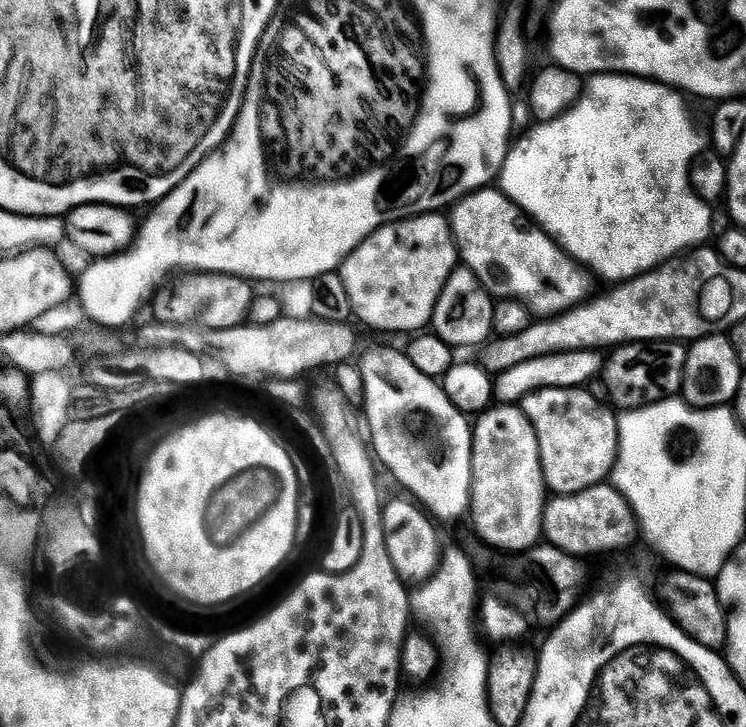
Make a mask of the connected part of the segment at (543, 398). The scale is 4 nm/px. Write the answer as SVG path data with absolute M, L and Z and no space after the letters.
M587 387L543 388L522 401L524 417L536 435L545 489L556 496L573 496L605 483L616 465L617 417L612 417L613 413L598 404L588 391Z

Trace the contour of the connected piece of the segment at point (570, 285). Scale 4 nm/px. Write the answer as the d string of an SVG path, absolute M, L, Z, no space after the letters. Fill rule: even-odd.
M489 186L478 192L470 192L464 199L457 200L450 212L450 225L463 267L469 268L480 279L481 287L491 292L493 297L519 300L537 317L547 318L558 316L561 312L568 312L576 305L583 304L593 291L592 284L588 281L589 273L577 264L543 228L533 226L524 211L495 187Z

